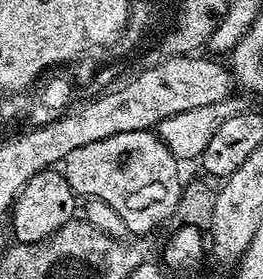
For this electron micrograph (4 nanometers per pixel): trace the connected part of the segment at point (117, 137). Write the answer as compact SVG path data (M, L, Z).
M133 130L125 134L113 134L113 138L101 138L101 142L89 142L89 146L81 146L77 150L73 150L68 154L61 165L63 177L69 182L69 186L73 189L76 197L90 198L93 200L100 200L106 202L108 206L113 206L113 210L117 210L117 214L121 214L121 222L125 222L128 233L134 232L151 232L158 224L163 224L168 219L169 221L174 217L175 207L179 201L179 195L183 193L184 181L179 180L179 168L181 168L180 161L176 160L175 155L170 152L165 146L165 142L160 140L154 131L148 130L142 132L141 130Z

